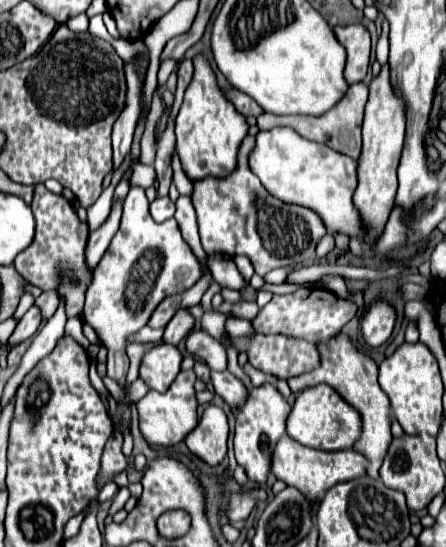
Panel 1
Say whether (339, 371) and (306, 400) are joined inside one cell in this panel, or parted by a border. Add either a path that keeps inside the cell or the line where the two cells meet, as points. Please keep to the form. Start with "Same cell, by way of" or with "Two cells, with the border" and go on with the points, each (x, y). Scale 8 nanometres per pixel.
Two cells, with the border (297, 394), (307, 389), (307, 387), (326, 383), (333, 387), (337, 393), (340, 393), (345, 398), (345, 401), (349, 402), (349, 405), (357, 409)

